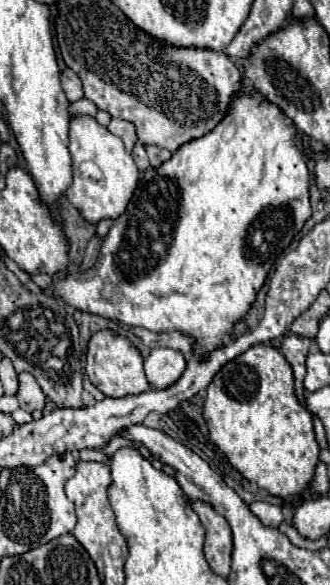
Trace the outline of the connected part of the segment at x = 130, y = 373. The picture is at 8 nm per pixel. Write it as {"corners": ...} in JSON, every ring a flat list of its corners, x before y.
{"corners":[[100,331,92,335,88,343,88,355,86,355,86,375,94,387,98,387,106,397,112,397,112,399,150,391,150,385,146,383,146,377,144,377,142,357,138,349,134,349,126,337,114,335,112,331]]}

